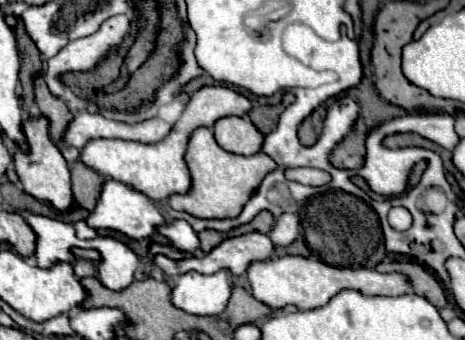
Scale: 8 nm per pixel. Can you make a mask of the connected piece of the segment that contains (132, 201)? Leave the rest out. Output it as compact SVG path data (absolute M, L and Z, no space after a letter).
M105 179L103 181L97 205L95 205L95 209L91 211L91 215L85 221L93 229L121 231L121 233L125 233L131 239L151 237L155 233L155 227L161 225L161 223L165 223L163 215L155 209L155 205L151 203L151 199L145 193L135 191L135 189L131 189L125 183L119 183L115 179Z

